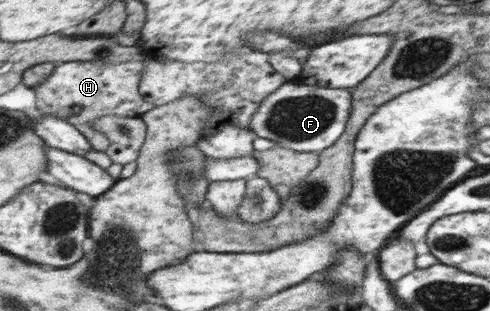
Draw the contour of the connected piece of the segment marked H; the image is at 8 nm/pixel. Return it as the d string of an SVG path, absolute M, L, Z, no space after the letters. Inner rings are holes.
M144 60L120 63L74 61L57 64L57 68L46 77L46 81L42 81L42 84L33 88L37 112L50 113L58 118L66 119L82 136L86 137L94 150L105 152L110 146L109 138L94 127L94 122L108 114L134 118L149 112L152 106L146 104L146 98L138 94L138 82L141 82L145 70Z

